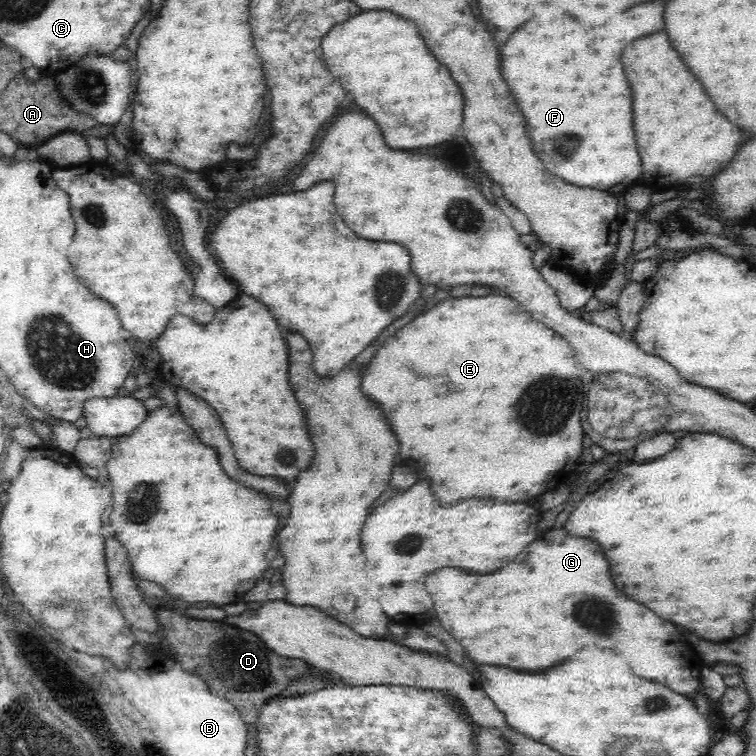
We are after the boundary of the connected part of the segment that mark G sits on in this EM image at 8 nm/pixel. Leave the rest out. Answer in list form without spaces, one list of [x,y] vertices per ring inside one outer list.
[[[554,528],[542,534],[538,540],[534,540],[534,544],[528,544],[512,564],[506,564],[494,574],[476,576],[476,574],[464,574],[458,568],[442,568],[438,572],[432,572],[426,578],[426,588],[432,594],[436,616],[440,618],[442,626],[468,650],[470,658],[480,664],[510,666],[514,670],[538,672],[542,668],[560,664],[562,660],[566,660],[576,650],[588,644],[590,646],[598,644],[600,648],[608,648],[616,654],[618,652],[624,654],[626,650],[630,650],[626,642],[644,638],[644,644],[648,642],[652,646],[650,654],[654,656],[662,654],[664,668],[672,666],[670,668],[672,672],[670,676],[664,676],[660,674],[664,670],[632,670],[634,674],[654,678],[656,682],[662,682],[668,688],[687,697],[692,696],[694,690],[698,690],[702,664],[696,655],[691,653],[687,644],[686,646],[682,644],[682,640],[668,640],[668,636],[674,632],[674,624],[660,620],[652,610],[630,600],[626,594],[622,594],[614,586],[610,576],[610,564],[602,548],[598,548],[594,540],[578,540],[578,536],[566,536],[562,528]]]

